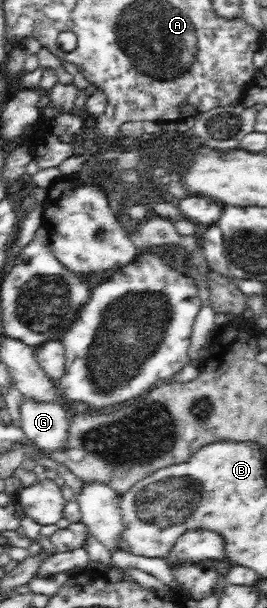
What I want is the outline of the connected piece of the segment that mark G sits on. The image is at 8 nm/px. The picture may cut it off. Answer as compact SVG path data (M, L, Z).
M25 398L20 406L20 427L23 434L35 446L62 450L66 444L70 416L62 407L62 403L38 402L33 398Z

